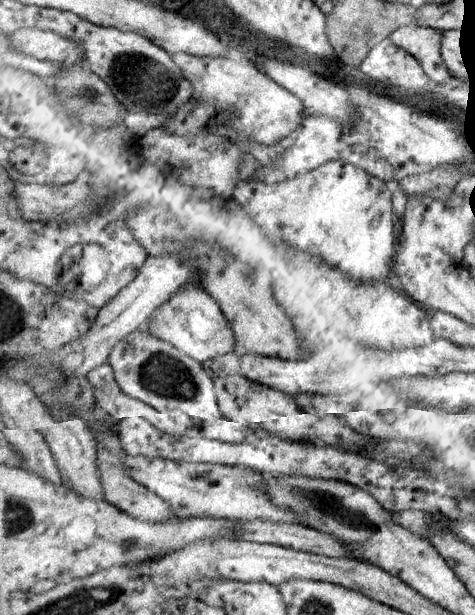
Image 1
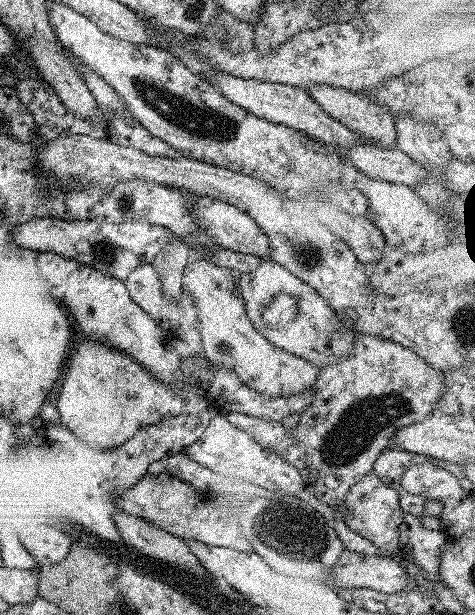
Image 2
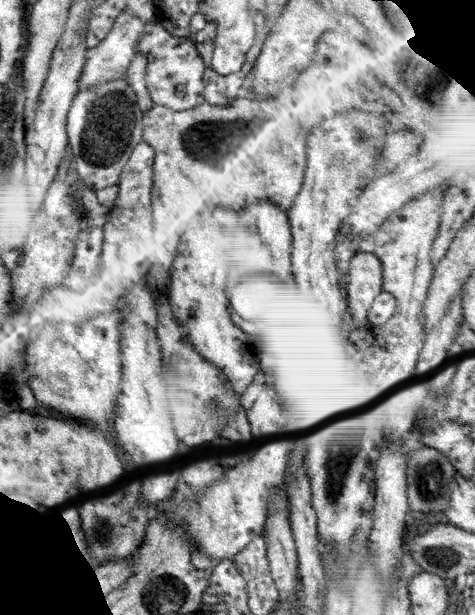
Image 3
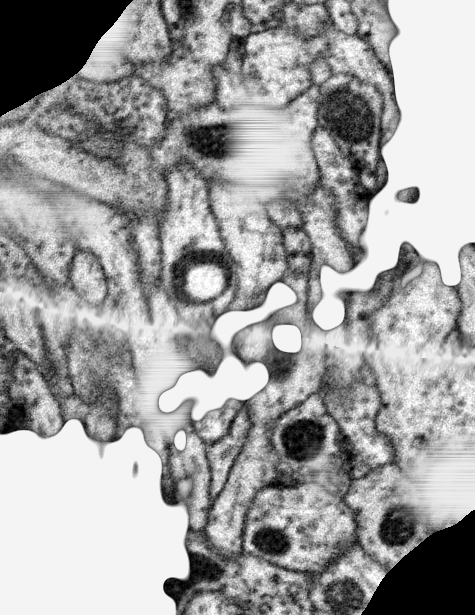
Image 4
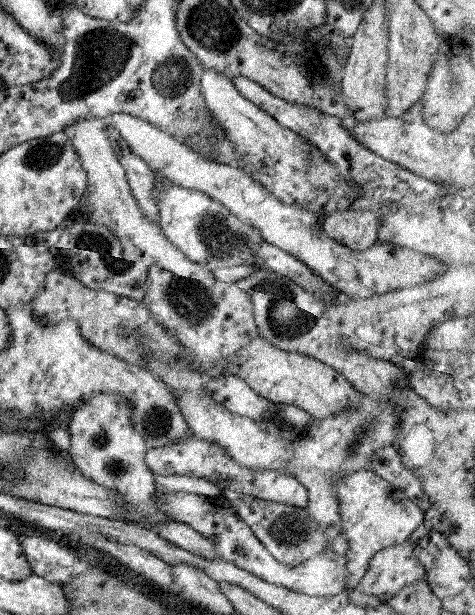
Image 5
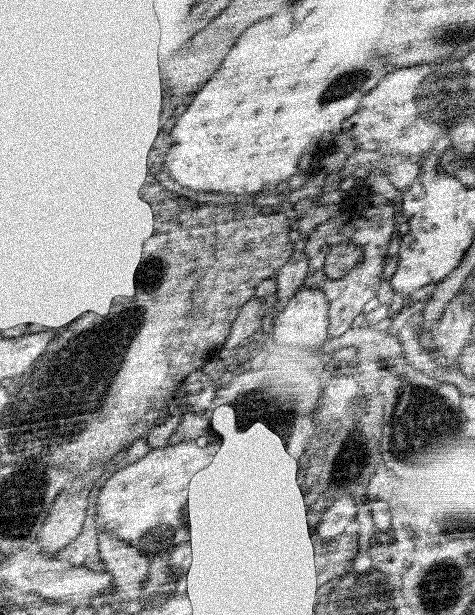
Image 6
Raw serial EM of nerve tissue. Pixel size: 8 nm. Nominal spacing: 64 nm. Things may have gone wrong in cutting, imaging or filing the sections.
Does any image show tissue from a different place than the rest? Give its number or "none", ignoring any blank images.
6

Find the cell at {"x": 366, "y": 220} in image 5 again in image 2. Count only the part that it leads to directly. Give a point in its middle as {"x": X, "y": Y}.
{"x": 360, "y": 234}

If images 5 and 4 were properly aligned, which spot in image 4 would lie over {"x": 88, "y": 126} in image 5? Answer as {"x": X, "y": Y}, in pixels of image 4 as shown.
{"x": 222, "y": 533}

